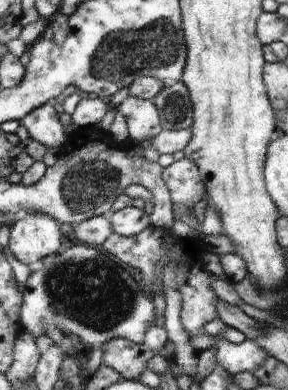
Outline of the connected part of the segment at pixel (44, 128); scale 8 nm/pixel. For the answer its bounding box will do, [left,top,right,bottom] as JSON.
[20,103,66,148]

